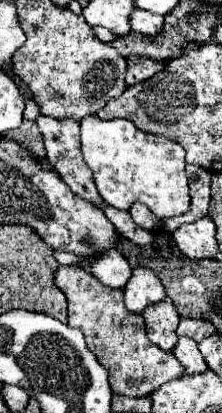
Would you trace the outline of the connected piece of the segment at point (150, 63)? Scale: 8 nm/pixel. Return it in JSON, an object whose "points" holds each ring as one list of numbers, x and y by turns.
{"points":[[131,55,131,57,127,59,127,75,125,75,125,83,127,83,129,87,135,85,135,83,141,83,141,81,153,77,155,73,159,73,163,67,165,67,165,63,159,63,159,61,147,59,147,57]]}

